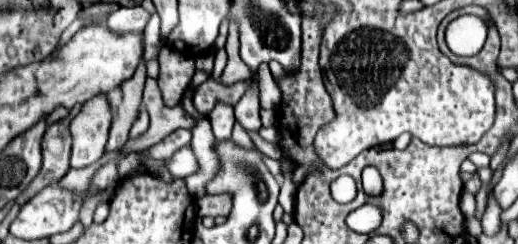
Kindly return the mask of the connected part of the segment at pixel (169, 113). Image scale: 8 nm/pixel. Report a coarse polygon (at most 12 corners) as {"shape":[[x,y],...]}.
{"shape":[[147,77],[143,104],[151,126],[121,148],[141,152],[193,122],[181,106],[163,104],[157,81]]}

